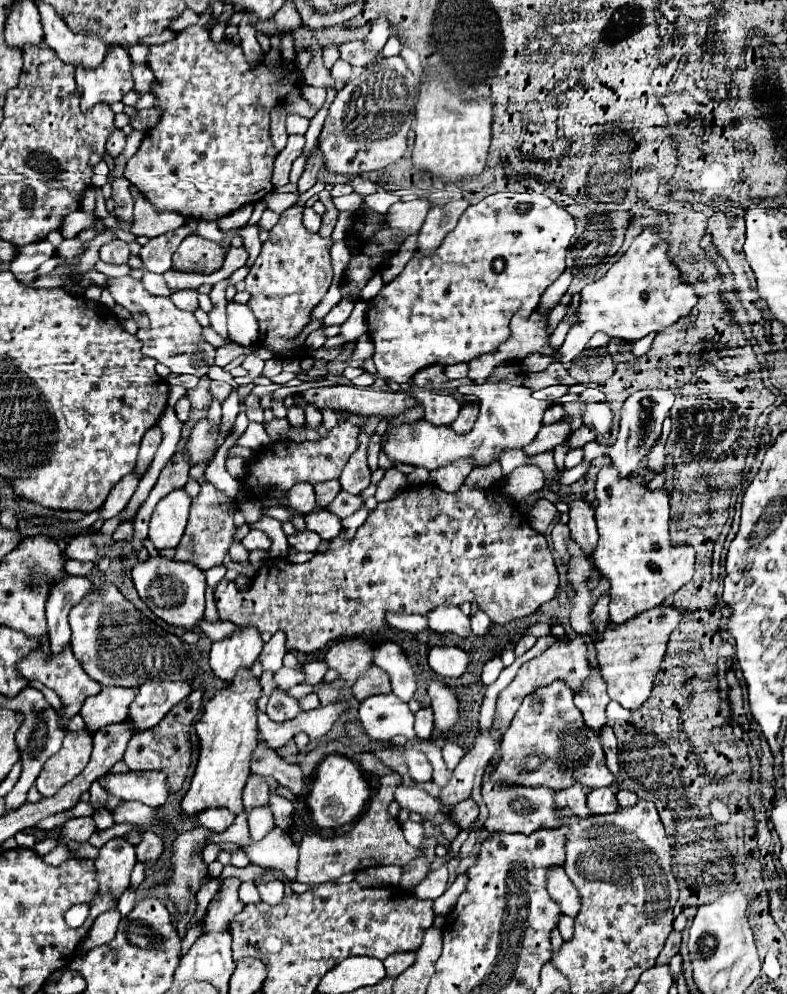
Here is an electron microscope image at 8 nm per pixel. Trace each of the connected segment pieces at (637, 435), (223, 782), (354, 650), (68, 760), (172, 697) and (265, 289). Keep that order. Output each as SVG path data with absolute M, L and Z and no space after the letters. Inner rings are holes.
M640 390L636 394L628 396L628 400L622 406L618 440L612 446L608 446L612 466L620 472L620 478L628 478L636 472L642 458L648 454L648 450L658 440L658 436L662 432L662 422L668 416L672 404L674 404L674 394L670 390Z
M248 670L246 674L238 674L238 678L234 682L230 682L228 688L216 692L216 696L205 704L204 714L196 722L196 734L200 738L200 758L198 758L198 766L196 766L194 778L190 782L190 788L180 804L184 816L198 816L200 812L204 812L208 808L226 808L234 816L244 812L242 790L250 776L250 756L252 756L252 750L256 748L256 732L258 732L256 702L258 702L258 698L260 698L260 684Z
M338 642L326 654L328 668L338 672L340 686L354 686L354 682L372 666L373 648L366 642Z
M82 730L82 732L68 732L62 744L62 750L50 758L40 776L36 778L36 788L42 796L52 796L56 794L66 782L76 778L86 764L90 762L90 752L92 752L92 734Z
M144 682L138 688L138 696L130 704L128 718L136 724L136 730L148 730L156 726L176 704L180 704L192 686L188 682Z
M296 202L280 214L278 224L270 230L260 256L246 276L246 292L250 292L248 306L260 326L258 344L266 346L270 352L290 346L290 340L310 322L310 306L320 302L332 284L332 238L322 238L320 234L306 230L302 224L302 212L304 206Z

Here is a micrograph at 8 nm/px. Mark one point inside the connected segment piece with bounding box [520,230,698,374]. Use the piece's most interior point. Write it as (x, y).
(642, 293)

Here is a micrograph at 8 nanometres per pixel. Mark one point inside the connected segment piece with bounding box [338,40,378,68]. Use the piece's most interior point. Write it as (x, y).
(353, 52)

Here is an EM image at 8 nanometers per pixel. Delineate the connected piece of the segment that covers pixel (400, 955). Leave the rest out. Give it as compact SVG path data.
M416 950L414 952L394 952L384 960L386 976L396 978L400 972L404 972L412 962L416 960Z

